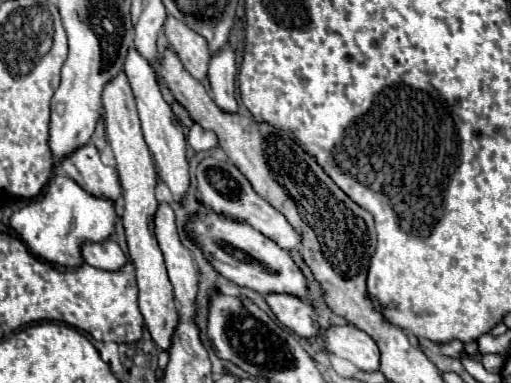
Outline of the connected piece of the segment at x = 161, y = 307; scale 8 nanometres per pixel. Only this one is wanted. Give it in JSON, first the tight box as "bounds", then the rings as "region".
{"bounds":[103,73,177,349],"region":[[[119,73],[103,91],[103,109],[105,109],[105,129],[107,129],[107,141],[113,149],[115,163],[117,163],[117,175],[121,183],[121,195],[123,195],[123,225],[125,225],[125,237],[129,245],[131,261],[137,269],[137,285],[139,285],[139,309],[145,317],[145,327],[149,329],[153,341],[159,349],[169,349],[171,335],[175,331],[177,315],[175,315],[175,301],[171,295],[171,283],[167,283],[167,269],[163,263],[163,253],[159,251],[159,245],[155,243],[155,235],[151,235],[151,215],[155,215],[157,199],[155,199],[155,185],[157,185],[157,173],[153,165],[153,157],[147,149],[147,143],[141,133],[139,115],[135,109],[135,99],[131,85],[125,77],[125,73]]]}

